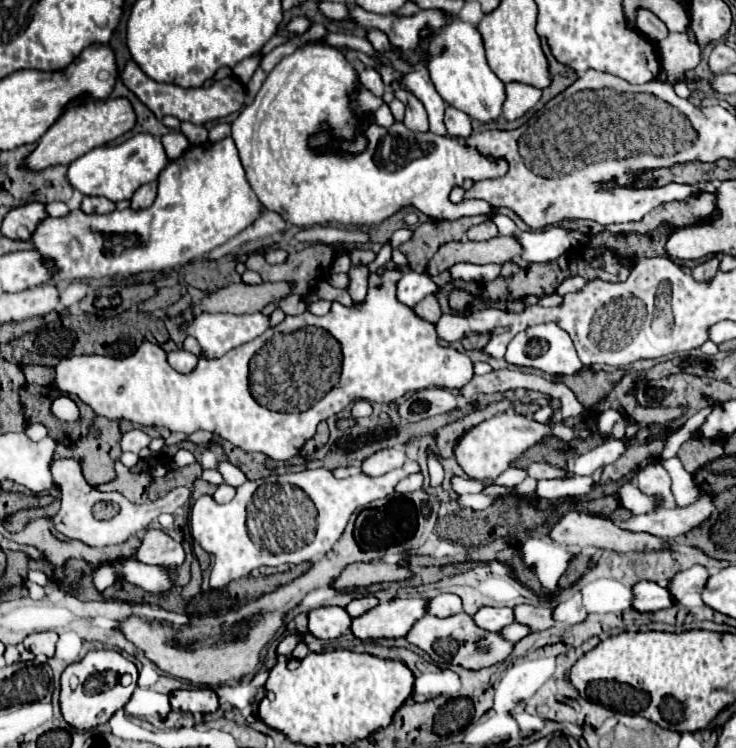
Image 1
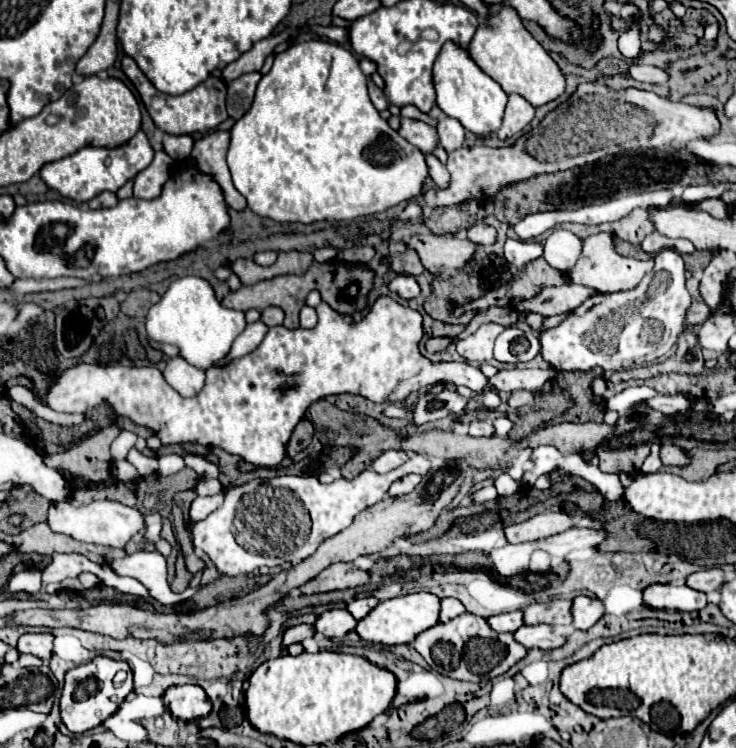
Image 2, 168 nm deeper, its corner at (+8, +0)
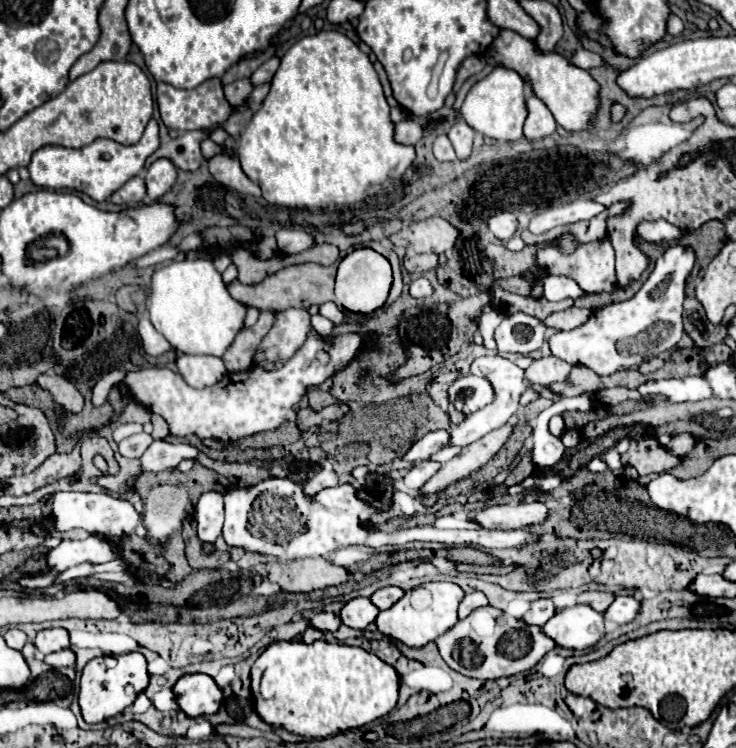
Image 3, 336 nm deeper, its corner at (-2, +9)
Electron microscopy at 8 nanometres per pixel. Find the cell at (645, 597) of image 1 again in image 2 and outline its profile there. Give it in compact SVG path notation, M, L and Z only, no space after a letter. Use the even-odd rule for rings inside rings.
M652 584L644 590L644 602L652 608L672 608L682 612L702 610L708 600L704 592L698 592L690 586L670 586L670 584Z

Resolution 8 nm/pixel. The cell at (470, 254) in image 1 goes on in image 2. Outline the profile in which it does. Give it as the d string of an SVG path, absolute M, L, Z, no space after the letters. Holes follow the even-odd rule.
M430 232L414 234L408 240L408 248L418 252L422 266L432 274L462 268L476 254L476 244L472 244L470 240L458 240L454 236L436 236Z

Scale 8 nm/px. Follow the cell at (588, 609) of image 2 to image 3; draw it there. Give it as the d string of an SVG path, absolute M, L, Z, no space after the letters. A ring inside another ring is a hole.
M628 595L628 597L616 597L602 615L604 615L604 621L616 621L618 625L624 625L634 619L638 609L640 609L640 603Z

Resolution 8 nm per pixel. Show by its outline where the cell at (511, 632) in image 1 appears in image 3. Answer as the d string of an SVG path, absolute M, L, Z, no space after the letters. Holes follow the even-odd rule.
M576 605L572 609L558 611L544 627L542 633L566 649L594 647L606 633L602 613L588 605Z

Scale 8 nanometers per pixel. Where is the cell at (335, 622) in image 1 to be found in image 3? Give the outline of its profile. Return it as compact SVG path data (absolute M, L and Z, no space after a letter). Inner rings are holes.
M366 597L350 599L340 611L342 623L352 629L366 629L376 619L376 615L378 615L378 609Z

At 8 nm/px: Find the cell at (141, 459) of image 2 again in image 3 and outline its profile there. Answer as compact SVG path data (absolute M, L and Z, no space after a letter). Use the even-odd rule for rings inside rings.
M138 433L138 435L132 435L124 441L120 441L118 445L118 451L124 455L124 457L140 457L152 443L154 439L148 435L148 433Z

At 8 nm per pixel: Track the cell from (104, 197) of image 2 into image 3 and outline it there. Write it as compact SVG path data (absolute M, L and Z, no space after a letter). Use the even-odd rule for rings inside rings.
M132 177L128 183L124 183L118 191L112 193L110 201L116 205L136 205L146 197L146 187L142 177Z

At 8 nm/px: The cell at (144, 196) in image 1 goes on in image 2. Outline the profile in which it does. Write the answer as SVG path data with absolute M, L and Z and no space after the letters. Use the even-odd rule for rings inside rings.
M156 152L152 164L144 168L134 180L134 198L152 200L160 196L172 168L172 158L166 152Z

